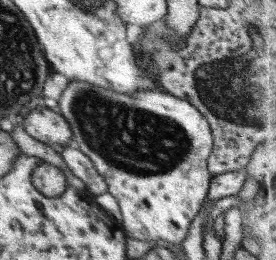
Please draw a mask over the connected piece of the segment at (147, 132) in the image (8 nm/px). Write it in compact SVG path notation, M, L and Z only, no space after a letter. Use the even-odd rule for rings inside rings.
M79 81L66 83L57 106L70 128L71 143L92 162L98 175L103 177L107 192L116 200L125 236L138 241L162 239L172 244L181 243L206 199L212 176L207 170L211 133L202 114L187 100L162 89L123 94Z

